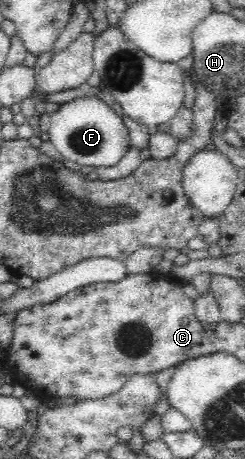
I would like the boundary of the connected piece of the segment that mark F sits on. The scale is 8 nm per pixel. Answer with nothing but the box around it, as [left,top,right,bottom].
[47,97,131,167]

